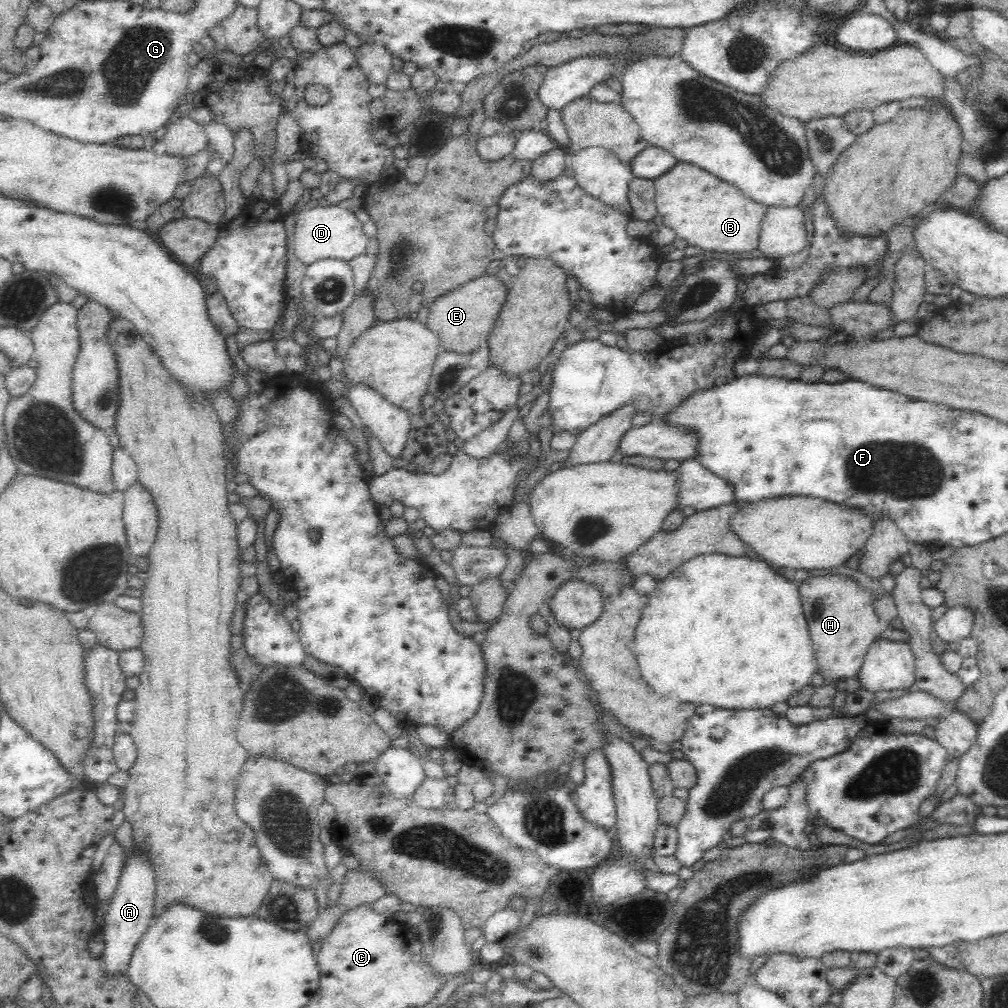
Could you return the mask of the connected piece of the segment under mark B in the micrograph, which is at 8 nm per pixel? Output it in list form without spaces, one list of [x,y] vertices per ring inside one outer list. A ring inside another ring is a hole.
[[[674,164],[670,171],[662,177],[654,179],[655,204],[657,213],[662,217],[663,225],[674,230],[676,237],[688,242],[689,246],[696,246],[703,252],[716,251],[719,253],[748,253],[757,249],[761,234],[761,224],[767,208],[762,204],[745,198],[734,184],[728,184],[706,170],[690,164]]]

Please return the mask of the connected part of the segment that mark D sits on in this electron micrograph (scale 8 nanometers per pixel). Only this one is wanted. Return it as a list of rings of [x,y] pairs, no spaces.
[[[338,205],[318,206],[315,208],[304,209],[296,216],[296,225],[294,229],[294,255],[305,265],[312,264],[320,259],[334,258],[348,262],[356,256],[365,254],[369,239],[364,235],[362,229],[363,222],[358,220],[357,214],[352,214],[348,210]]]

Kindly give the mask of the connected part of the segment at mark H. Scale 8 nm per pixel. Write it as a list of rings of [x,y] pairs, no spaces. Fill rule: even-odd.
[[[837,574],[808,576],[798,584],[798,592],[802,600],[802,612],[808,622],[818,673],[824,676],[827,684],[852,679],[853,676],[858,675],[870,645],[879,638],[882,631],[878,615],[875,613],[872,595],[851,576]]]

